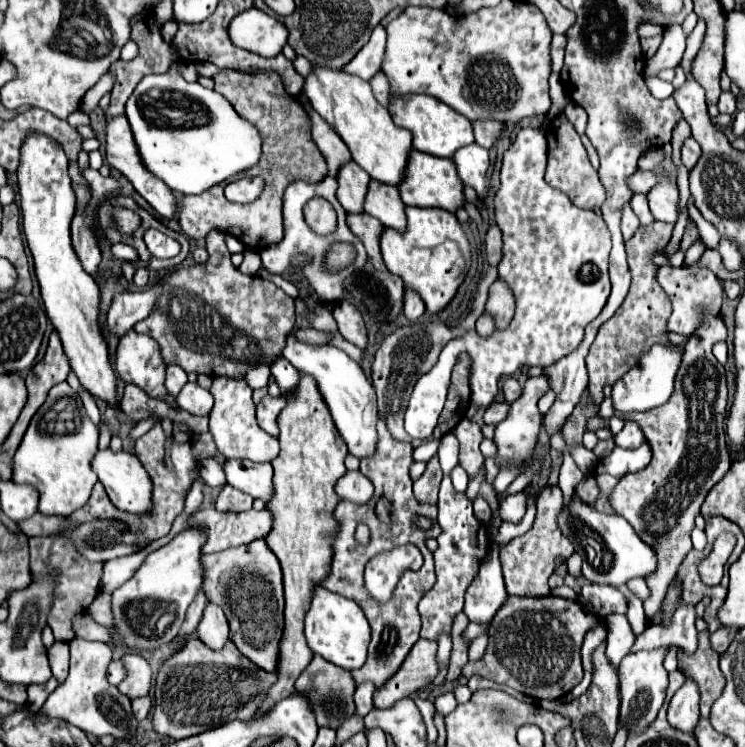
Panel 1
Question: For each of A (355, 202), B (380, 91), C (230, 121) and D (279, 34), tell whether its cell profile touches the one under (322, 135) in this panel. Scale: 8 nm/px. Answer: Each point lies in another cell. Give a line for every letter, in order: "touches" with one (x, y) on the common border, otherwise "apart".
A: touches (342, 168)
B: apart
C: apart
D: apart

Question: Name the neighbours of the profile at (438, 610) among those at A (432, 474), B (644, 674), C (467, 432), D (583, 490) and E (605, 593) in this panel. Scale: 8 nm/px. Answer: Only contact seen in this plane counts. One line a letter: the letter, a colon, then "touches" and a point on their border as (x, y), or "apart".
A: touches (441, 479)
B: apart
C: touches (458, 445)
D: apart
E: apart

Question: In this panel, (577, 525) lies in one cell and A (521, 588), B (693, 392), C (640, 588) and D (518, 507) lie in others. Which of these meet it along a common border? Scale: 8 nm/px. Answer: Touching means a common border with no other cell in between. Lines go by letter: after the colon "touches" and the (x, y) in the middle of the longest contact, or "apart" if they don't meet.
A: touches (562, 532)
B: touches (642, 541)
C: touches (636, 577)
D: apart

